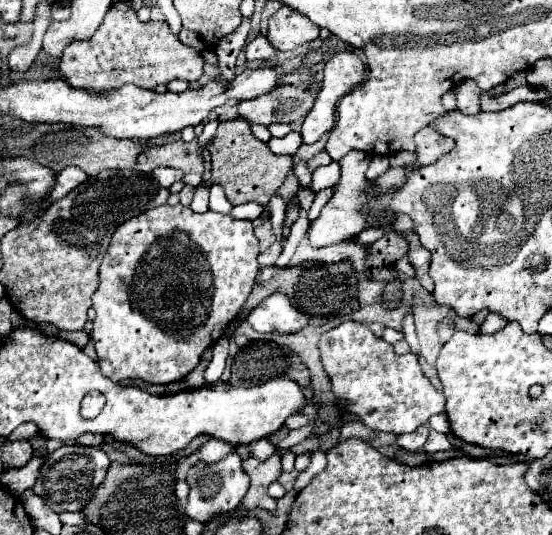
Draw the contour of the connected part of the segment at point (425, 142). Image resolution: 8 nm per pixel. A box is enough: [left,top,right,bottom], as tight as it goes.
[404,126,454,172]

